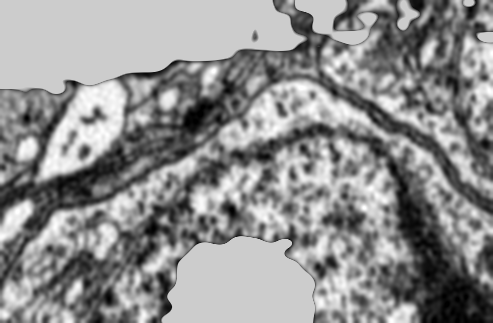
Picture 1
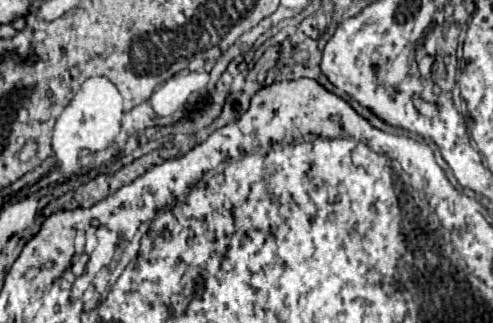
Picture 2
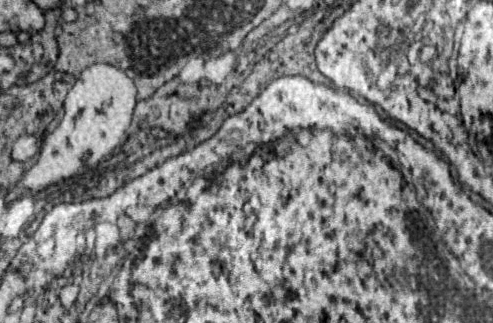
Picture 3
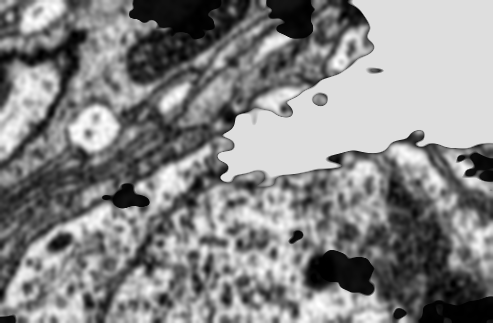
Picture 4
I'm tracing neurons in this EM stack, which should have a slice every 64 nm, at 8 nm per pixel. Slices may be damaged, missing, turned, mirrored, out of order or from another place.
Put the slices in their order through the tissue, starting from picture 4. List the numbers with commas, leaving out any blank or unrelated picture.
4, 2, 1, 3

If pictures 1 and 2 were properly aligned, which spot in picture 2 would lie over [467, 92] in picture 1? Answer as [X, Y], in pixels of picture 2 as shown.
[467, 92]

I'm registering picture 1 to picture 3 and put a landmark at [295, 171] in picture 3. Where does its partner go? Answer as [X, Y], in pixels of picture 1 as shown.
[295, 171]

